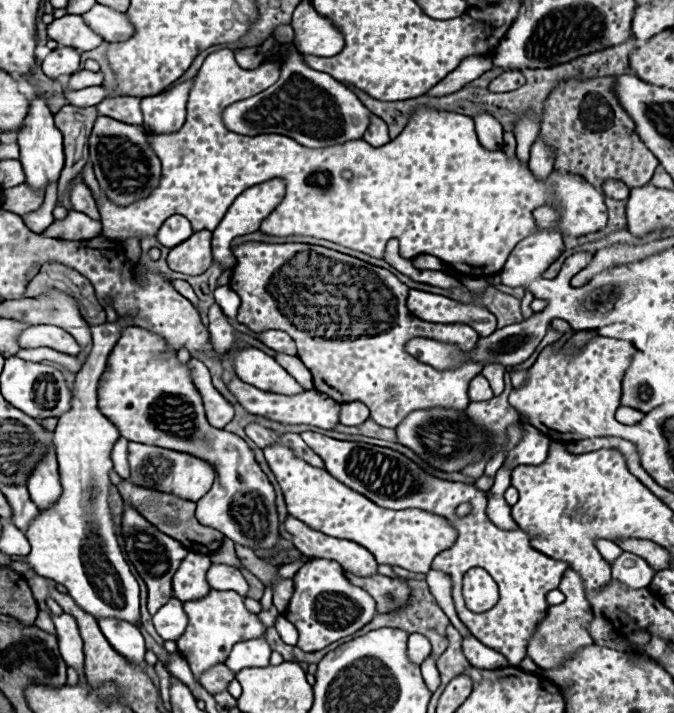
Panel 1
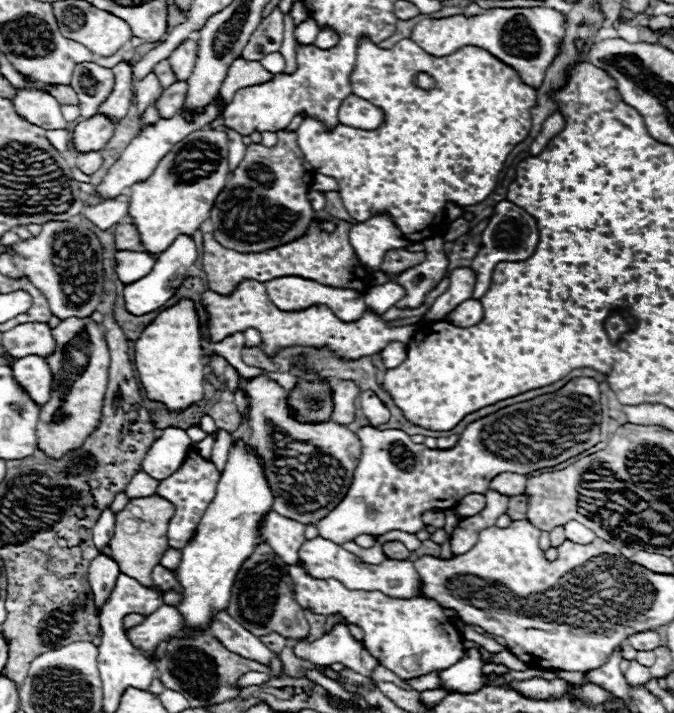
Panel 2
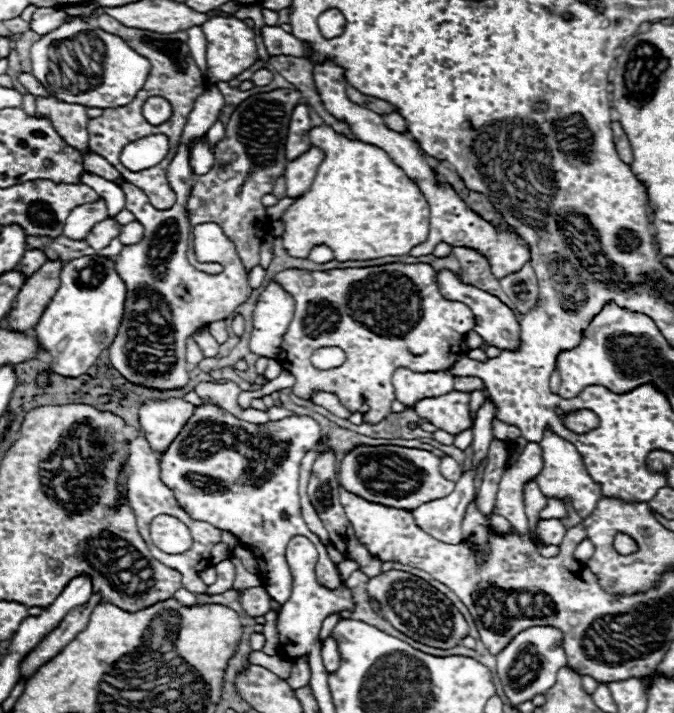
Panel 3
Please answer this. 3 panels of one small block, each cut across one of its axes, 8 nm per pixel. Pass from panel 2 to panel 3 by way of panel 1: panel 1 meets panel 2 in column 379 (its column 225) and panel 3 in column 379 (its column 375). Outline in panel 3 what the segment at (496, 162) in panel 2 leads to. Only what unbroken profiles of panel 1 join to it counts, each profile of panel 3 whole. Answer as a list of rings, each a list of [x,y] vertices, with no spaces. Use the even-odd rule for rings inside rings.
[[[330,126],[312,128],[308,136],[312,146],[326,152],[326,158],[320,164],[310,190],[280,218],[284,224],[282,244],[288,254],[308,258],[312,246],[326,244],[340,262],[368,260],[405,255],[428,240],[429,204],[417,184],[394,164],[388,154],[384,154],[384,150],[360,140],[348,140],[346,136],[336,134]]]

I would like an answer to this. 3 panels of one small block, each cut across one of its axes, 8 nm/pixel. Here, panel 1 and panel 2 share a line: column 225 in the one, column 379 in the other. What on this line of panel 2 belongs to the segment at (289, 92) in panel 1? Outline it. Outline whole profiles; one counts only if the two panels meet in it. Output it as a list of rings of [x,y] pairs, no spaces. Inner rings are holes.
[[[348,96],[342,100],[338,108],[338,120],[346,126],[360,130],[376,130],[382,124],[382,110],[372,106],[368,100],[360,100],[356,96]]]

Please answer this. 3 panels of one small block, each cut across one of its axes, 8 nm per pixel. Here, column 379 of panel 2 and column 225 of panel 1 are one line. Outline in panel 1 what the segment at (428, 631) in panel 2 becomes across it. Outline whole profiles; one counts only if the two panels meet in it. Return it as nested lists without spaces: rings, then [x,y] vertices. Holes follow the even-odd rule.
[[[210,590],[206,598],[186,602],[184,610],[190,622],[188,622],[186,634],[182,634],[182,638],[176,644],[178,644],[180,656],[190,664],[190,670],[194,672],[196,680],[198,680],[198,674],[202,674],[202,670],[208,670],[206,662],[224,662],[234,644],[244,642],[246,638],[258,638],[258,634],[266,632],[258,616],[250,614],[244,608],[244,596],[236,592]]]

